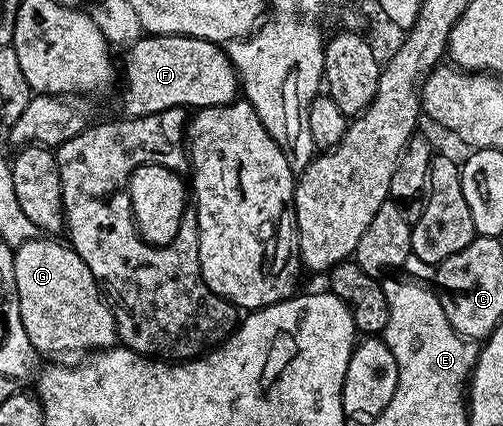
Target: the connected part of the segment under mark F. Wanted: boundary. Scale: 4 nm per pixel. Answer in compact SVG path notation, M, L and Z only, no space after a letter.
M158 33L143 35L128 45L126 52L128 54L124 57L124 69L122 65L122 81L124 77L124 109L128 112L125 114L129 118L149 117L167 109L181 107L188 111L195 111L214 105L228 105L229 102L237 100L236 68L232 66L232 60L227 52L217 42L173 33Z

